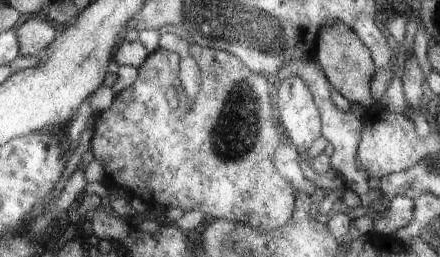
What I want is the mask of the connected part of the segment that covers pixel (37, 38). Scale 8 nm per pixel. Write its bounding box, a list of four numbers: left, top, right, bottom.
[17,17,58,57]

